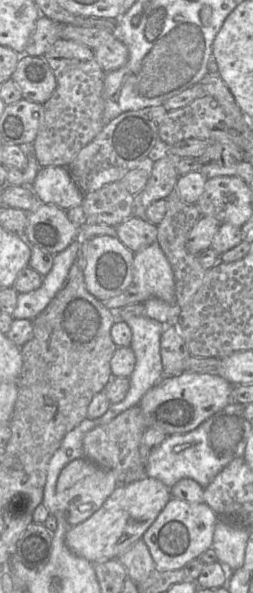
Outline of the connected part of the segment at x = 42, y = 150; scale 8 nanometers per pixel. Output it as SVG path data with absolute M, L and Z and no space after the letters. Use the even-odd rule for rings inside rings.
M57 40L43 57L56 78L56 88L52 96L43 104L42 120L37 136L32 143L32 154L41 168L49 166L67 168L80 150L88 145L105 126L102 91L106 72L98 64L93 49L73 40Z

